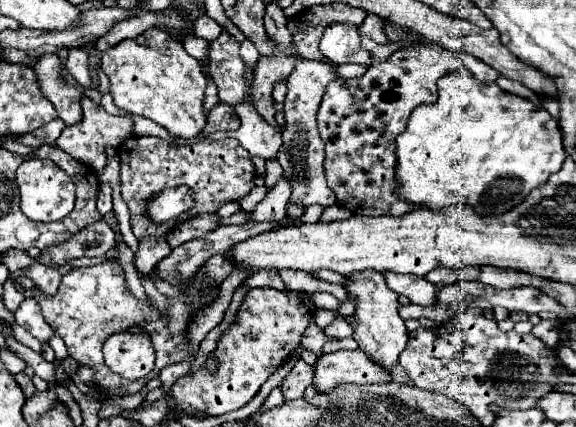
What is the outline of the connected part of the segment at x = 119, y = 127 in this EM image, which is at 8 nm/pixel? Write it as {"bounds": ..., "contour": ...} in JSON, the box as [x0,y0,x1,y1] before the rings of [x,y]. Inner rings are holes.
{"bounds":[55,96,133,172],"contour":[[[83,96],[83,120],[79,124],[71,126],[69,132],[65,128],[55,144],[57,144],[57,148],[67,152],[77,162],[83,162],[83,164],[91,166],[93,170],[101,172],[105,168],[105,148],[107,146],[119,146],[129,136],[133,136],[133,118],[131,116],[113,116],[113,114],[107,114],[91,98]]]}

